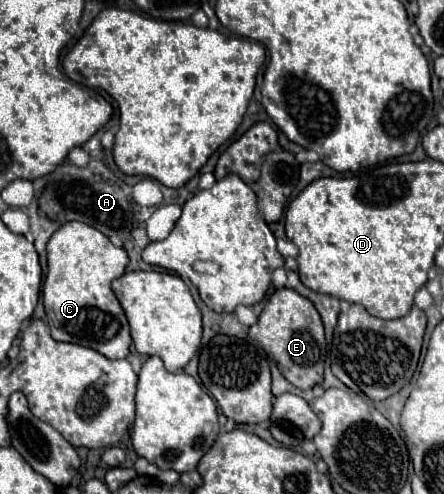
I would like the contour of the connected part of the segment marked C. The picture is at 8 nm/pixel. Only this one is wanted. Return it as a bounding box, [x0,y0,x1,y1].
[43,222,131,358]

